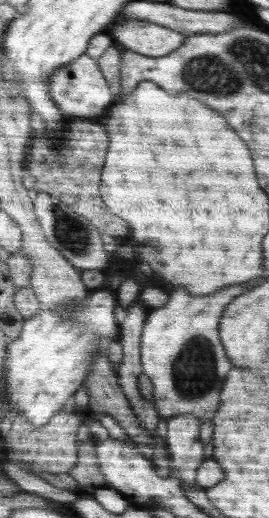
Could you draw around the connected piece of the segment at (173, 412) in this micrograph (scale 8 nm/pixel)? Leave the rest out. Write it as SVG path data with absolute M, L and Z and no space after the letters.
M253 283L221 289L221 293L213 293L211 297L189 297L183 289L173 290L165 305L148 311L141 334L140 361L142 373L152 382L154 399L151 402L160 420L169 422L180 416L192 416L202 424L211 421L219 411L224 385L233 367L220 339L221 315L224 315L225 306L237 295L249 291L251 285Z

